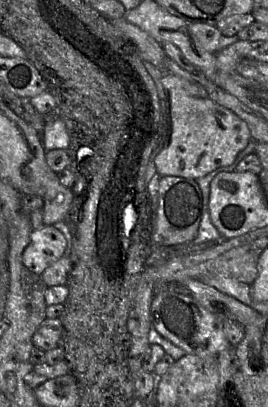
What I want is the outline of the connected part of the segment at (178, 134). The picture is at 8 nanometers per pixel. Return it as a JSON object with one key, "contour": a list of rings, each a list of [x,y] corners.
{"contour":[[[165,71],[161,82],[166,92],[171,137],[155,158],[154,164],[160,176],[196,180],[219,167],[232,164],[252,138],[247,123],[186,79]]]}

